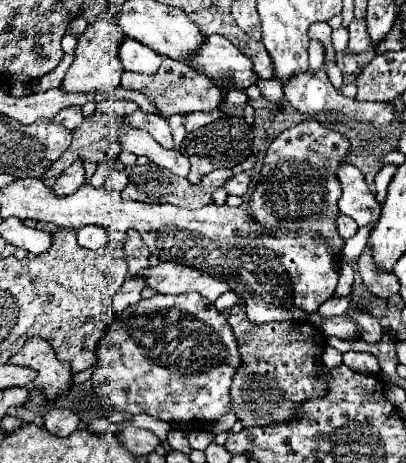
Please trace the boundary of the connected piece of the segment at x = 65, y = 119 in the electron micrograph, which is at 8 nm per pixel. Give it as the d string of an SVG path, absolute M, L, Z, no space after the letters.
M66 107L64 111L60 111L54 119L52 119L54 123L60 123L62 127L66 127L66 129L74 129L74 127L78 127L80 123L82 123L82 111L78 109L78 107Z

